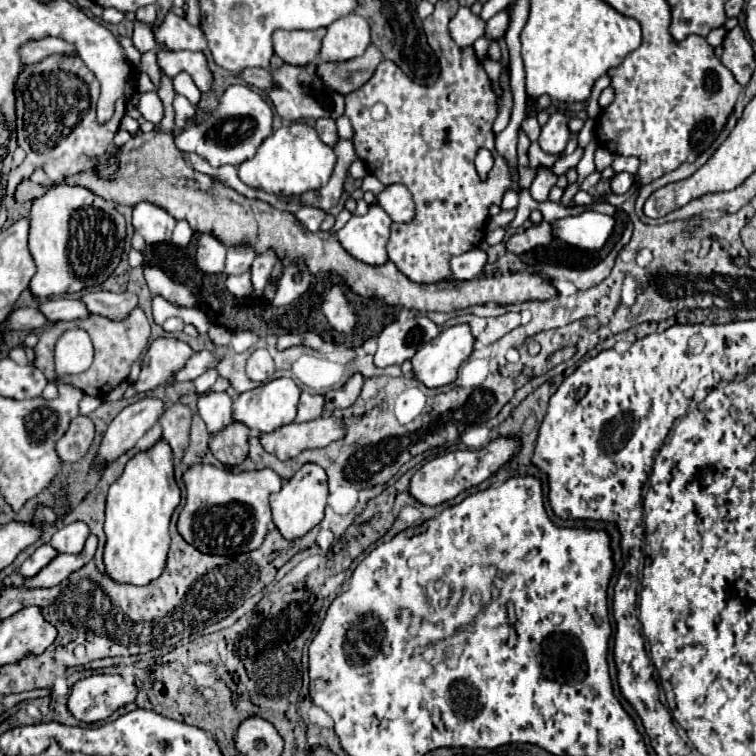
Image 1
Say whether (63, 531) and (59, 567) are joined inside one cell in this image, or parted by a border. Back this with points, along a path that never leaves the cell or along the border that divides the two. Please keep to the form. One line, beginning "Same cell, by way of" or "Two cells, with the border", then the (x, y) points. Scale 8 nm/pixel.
Two cells, with the border (59, 553), (78, 554), (78, 552), (82, 552), (86, 540), (91, 535)

